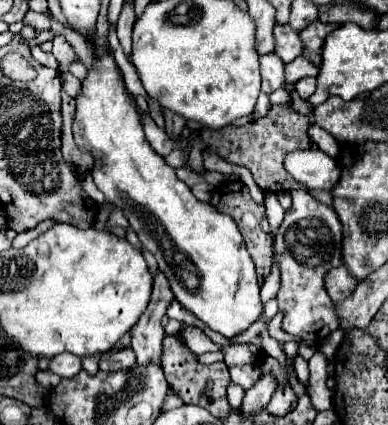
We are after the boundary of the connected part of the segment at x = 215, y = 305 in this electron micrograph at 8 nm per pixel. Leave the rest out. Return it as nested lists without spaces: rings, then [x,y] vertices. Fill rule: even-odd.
[[[93,48],[93,68],[87,72],[87,78],[81,82],[81,92],[75,96],[73,136],[79,150],[89,152],[95,160],[91,168],[95,186],[105,194],[109,204],[125,214],[143,248],[155,256],[159,272],[167,276],[177,302],[225,338],[233,338],[235,334],[247,330],[263,314],[263,308],[255,264],[243,244],[243,236],[231,216],[219,212],[209,202],[197,200],[189,186],[177,178],[175,170],[167,166],[163,156],[151,148],[143,132],[143,116],[133,100],[133,94],[125,88],[121,70],[109,48]]]

